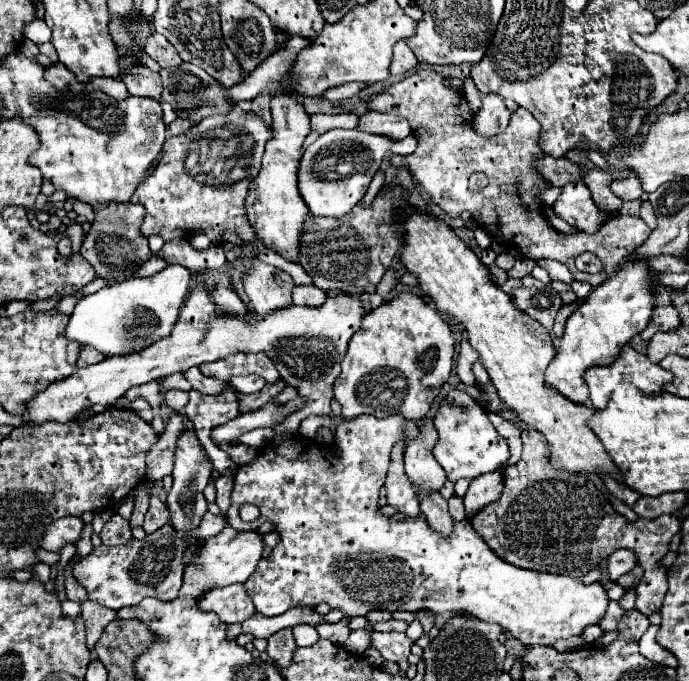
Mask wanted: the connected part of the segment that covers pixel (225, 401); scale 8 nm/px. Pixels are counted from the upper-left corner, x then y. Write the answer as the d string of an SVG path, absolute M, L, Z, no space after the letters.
M190 390L190 402L184 412L192 418L195 434L202 446L206 443L206 438L210 438L211 430L216 428L216 424L226 424L228 420L238 416L238 398L236 392L212 398Z

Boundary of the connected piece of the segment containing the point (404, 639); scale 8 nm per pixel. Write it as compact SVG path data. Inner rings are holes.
M374 632L372 634L372 646L386 658L392 662L400 662L404 658L410 656L410 646L414 642L406 636L406 634L398 634L398 632Z

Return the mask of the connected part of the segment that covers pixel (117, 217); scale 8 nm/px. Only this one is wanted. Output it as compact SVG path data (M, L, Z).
M106 204L100 212L106 212L106 216L98 216L98 220L94 220L94 230L90 230L84 238L82 244L82 254L84 258L88 258L88 262L94 266L96 274L102 278L110 278L112 282L122 282L124 278L132 278L132 274L150 258L150 248L148 248L148 240L140 234L140 222L142 222L142 214L136 214L136 218L132 220L132 204L128 206L120 206L116 204L114 214L112 214L112 204Z

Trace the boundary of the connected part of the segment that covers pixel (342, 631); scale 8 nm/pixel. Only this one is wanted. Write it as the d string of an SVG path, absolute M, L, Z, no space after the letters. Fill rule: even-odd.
M344 616L337 624L320 624L316 628L320 638L327 639L334 644L343 645L351 632L348 627L348 620L350 618Z

